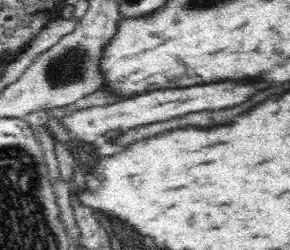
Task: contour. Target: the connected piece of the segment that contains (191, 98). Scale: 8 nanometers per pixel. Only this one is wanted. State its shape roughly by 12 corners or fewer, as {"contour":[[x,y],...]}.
{"contour":[[231,82],[155,90],[57,120],[71,138],[247,100]]}

